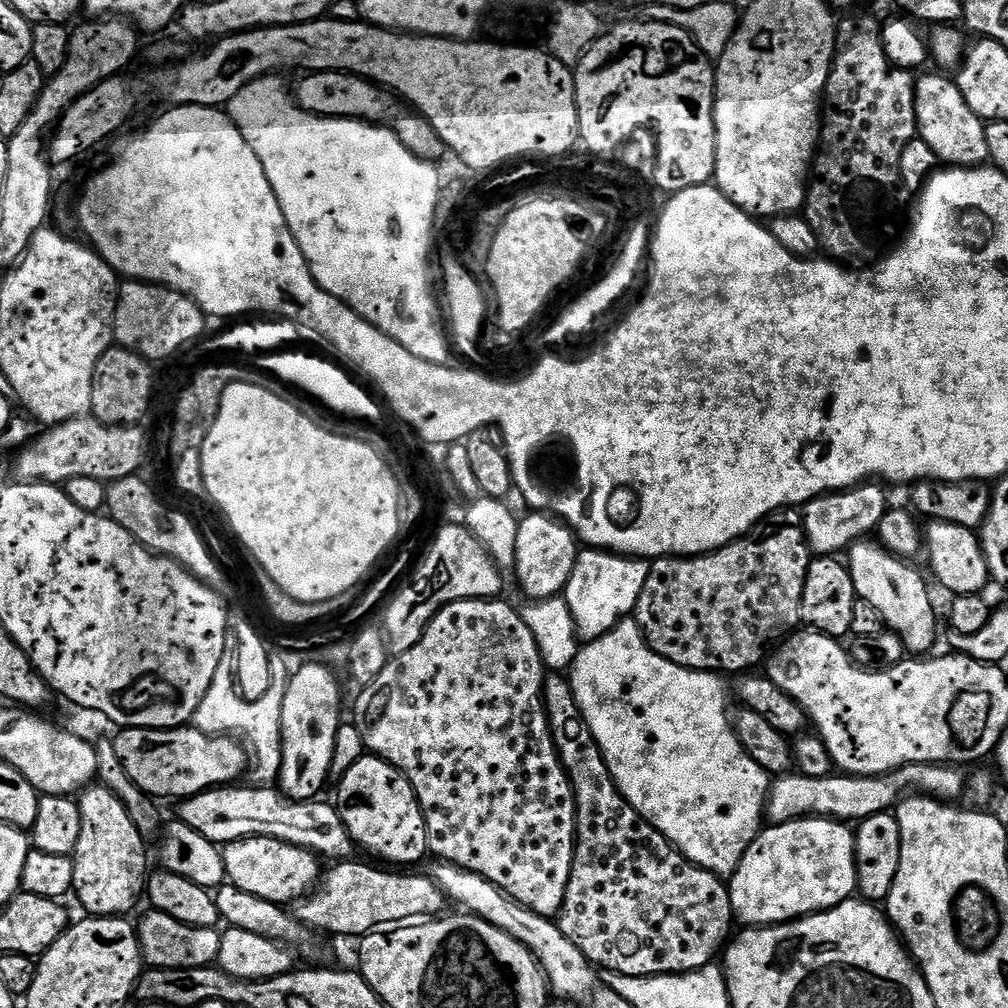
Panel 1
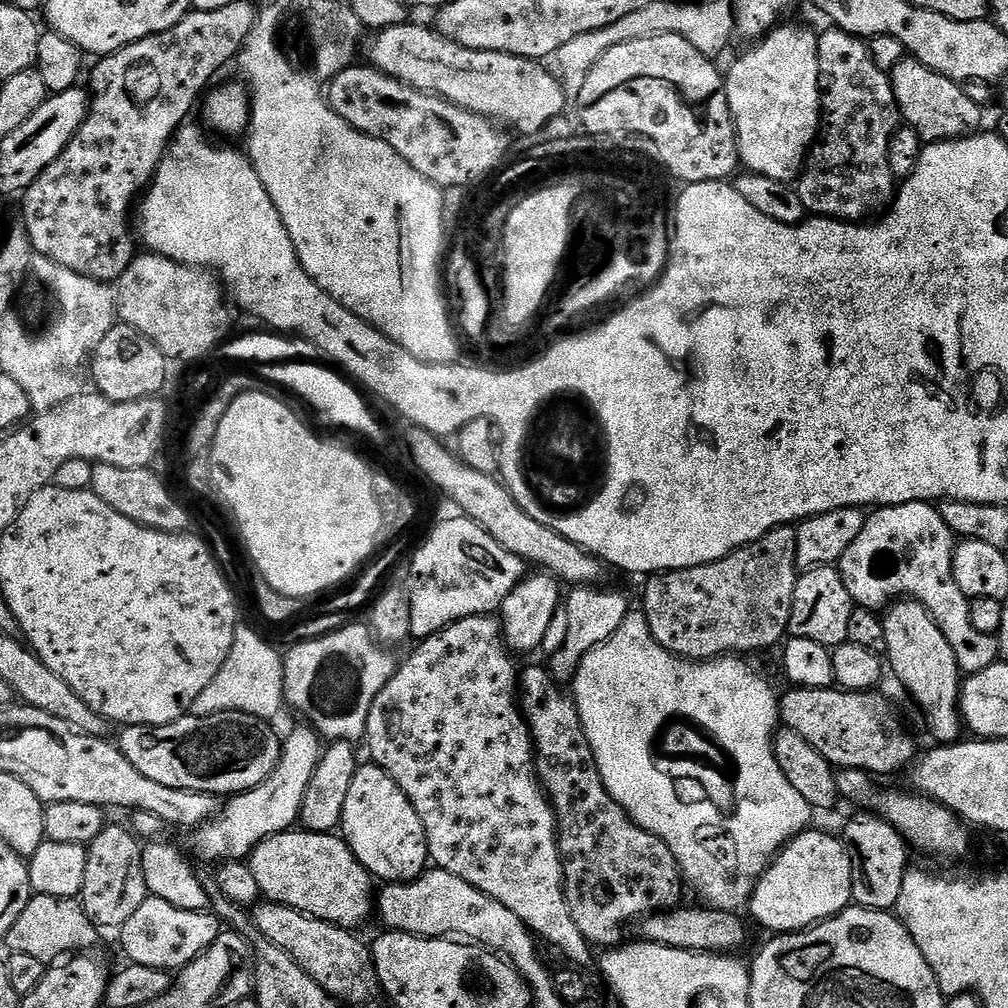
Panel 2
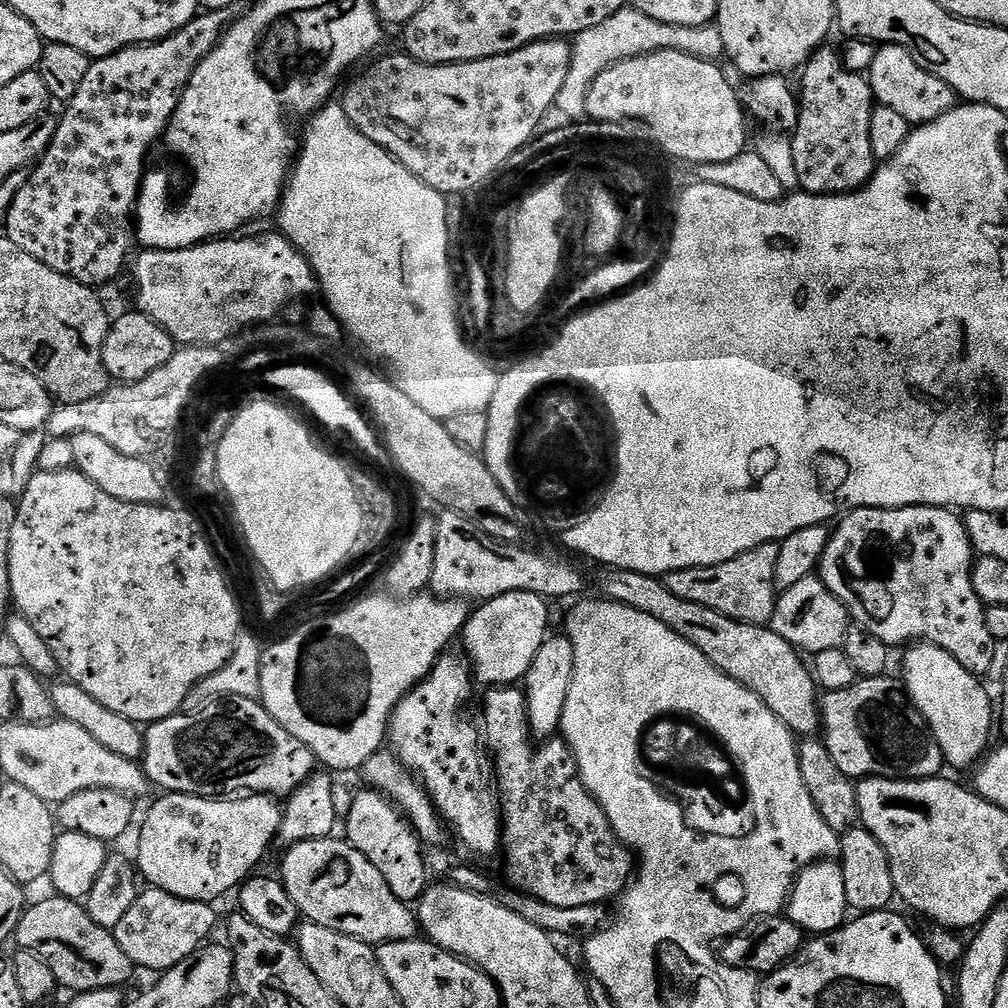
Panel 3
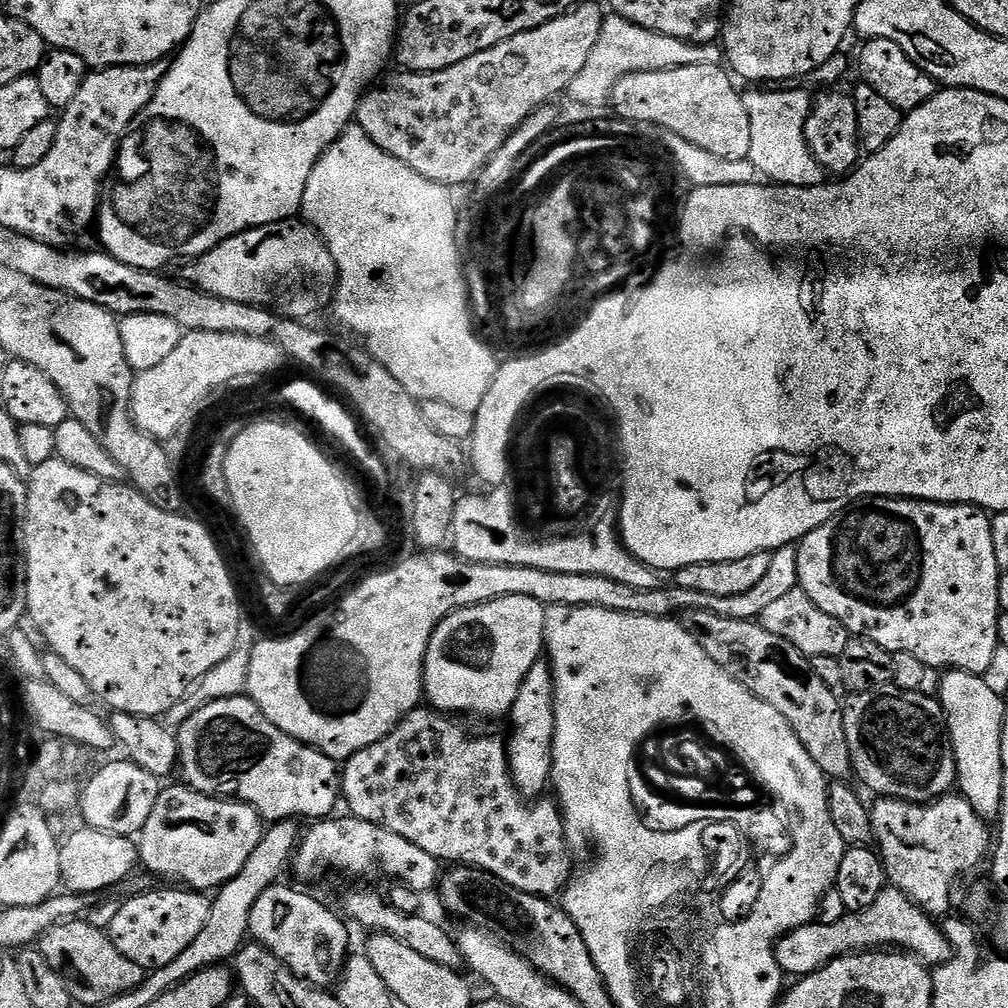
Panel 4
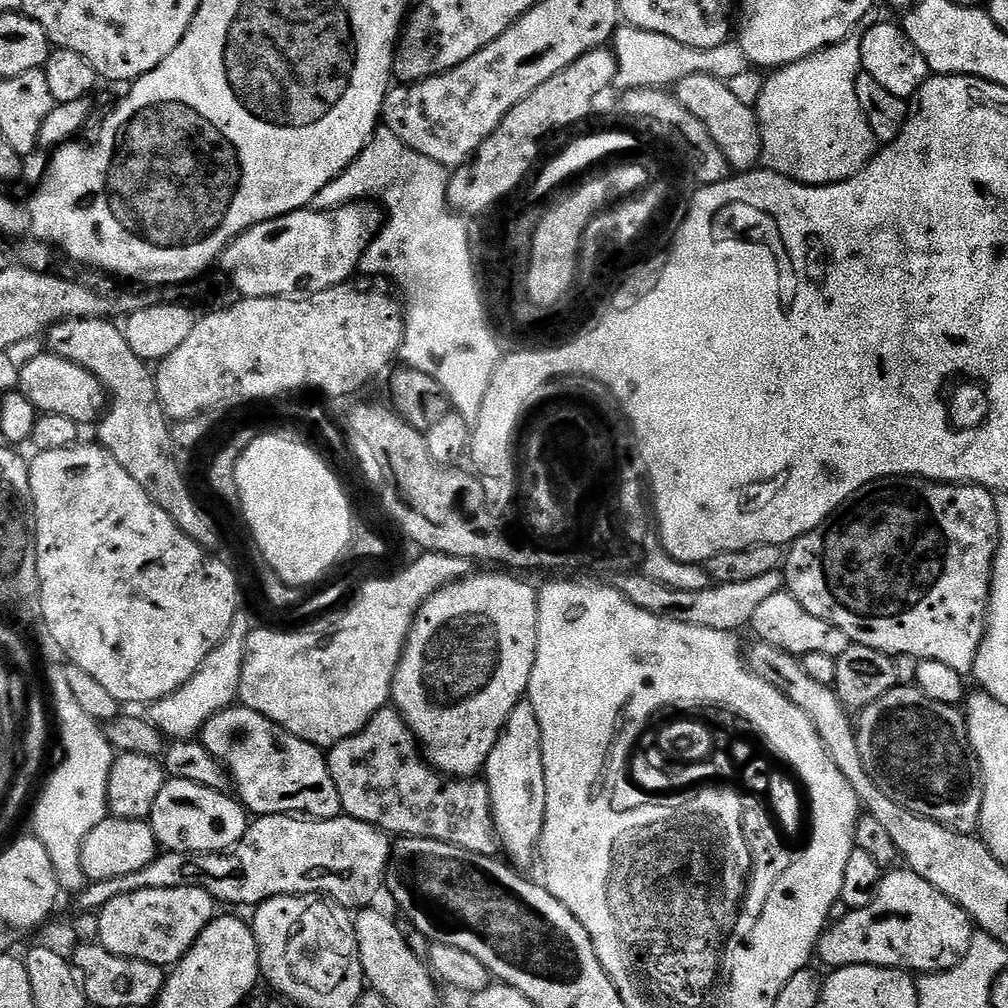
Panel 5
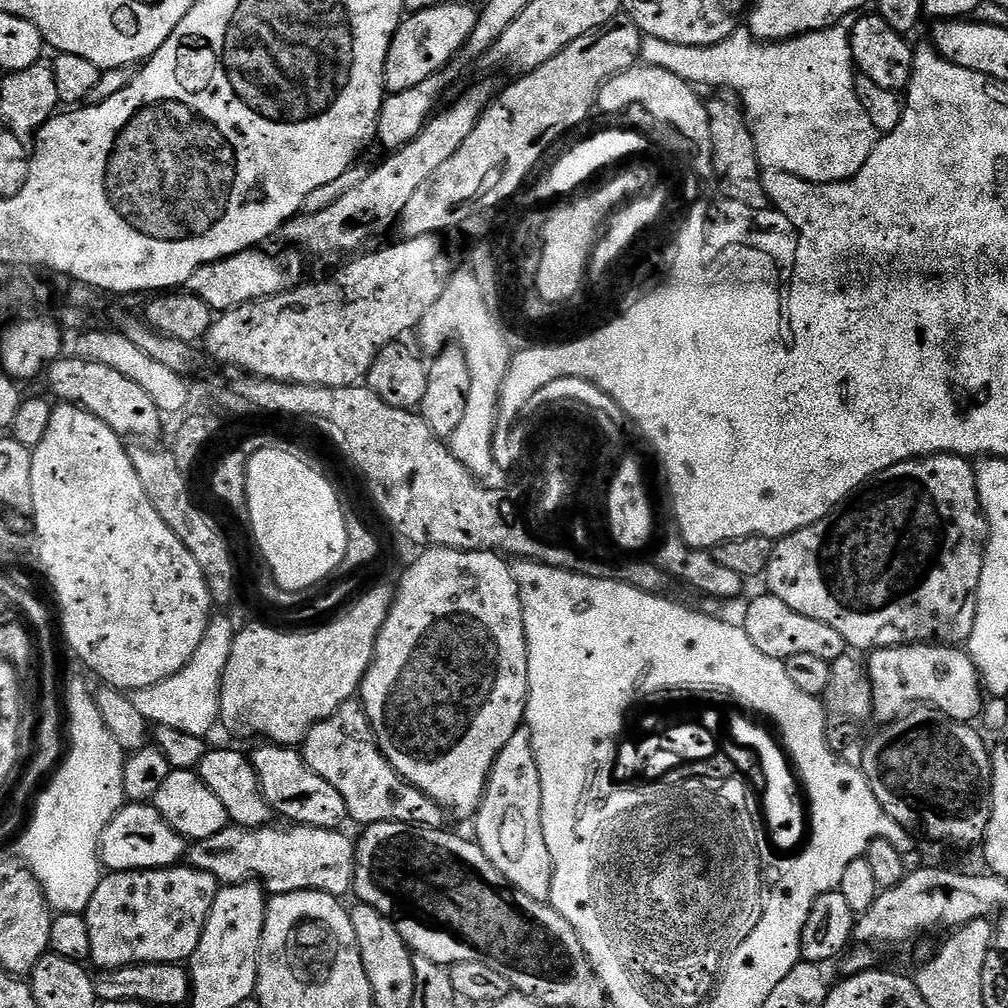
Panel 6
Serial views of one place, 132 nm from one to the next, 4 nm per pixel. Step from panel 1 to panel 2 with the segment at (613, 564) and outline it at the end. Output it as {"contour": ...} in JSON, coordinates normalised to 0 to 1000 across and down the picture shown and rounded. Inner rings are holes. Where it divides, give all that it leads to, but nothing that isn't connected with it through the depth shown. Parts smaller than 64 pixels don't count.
{"contour":[[[571,581],[563,588],[562,598],[558,603],[558,613],[562,617],[562,635],[552,647],[547,648],[546,666],[553,679],[566,680],[571,673],[571,666],[581,649],[589,645],[597,637],[601,637],[617,621],[623,611],[625,600],[615,587],[598,587],[595,581]]]}

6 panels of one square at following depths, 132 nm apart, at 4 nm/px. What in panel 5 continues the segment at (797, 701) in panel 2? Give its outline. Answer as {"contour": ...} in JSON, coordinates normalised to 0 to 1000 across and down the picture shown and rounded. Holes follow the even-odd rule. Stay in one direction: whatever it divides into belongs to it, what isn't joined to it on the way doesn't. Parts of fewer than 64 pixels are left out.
{"contour":[[[912,682],[884,683],[875,692],[863,696],[851,708],[848,715],[851,748],[855,748],[855,757],[859,759],[859,768],[883,792],[883,796],[891,796],[899,804],[911,808],[915,812],[923,812],[947,825],[969,824],[974,804],[974,788],[976,777],[972,771],[972,760],[968,749],[960,735],[960,720],[956,716],[956,707],[951,701],[924,694]]]}

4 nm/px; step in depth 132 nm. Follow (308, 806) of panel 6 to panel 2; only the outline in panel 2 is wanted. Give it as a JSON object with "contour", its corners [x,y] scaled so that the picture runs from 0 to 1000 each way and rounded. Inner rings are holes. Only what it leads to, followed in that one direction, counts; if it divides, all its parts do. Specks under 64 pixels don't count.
{"contour":[[[213,706],[207,710],[184,708],[168,718],[132,718],[117,733],[122,750],[145,772],[177,784],[208,786],[215,792],[247,786],[278,755],[279,731],[261,710],[247,706]]]}

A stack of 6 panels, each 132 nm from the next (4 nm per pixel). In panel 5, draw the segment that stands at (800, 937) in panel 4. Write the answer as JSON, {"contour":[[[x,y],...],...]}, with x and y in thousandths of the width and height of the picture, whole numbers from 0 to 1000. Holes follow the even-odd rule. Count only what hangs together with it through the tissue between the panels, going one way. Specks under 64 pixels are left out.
{"contour":[[[893,859],[874,868],[863,899],[844,902],[835,912],[822,916],[810,936],[809,947],[821,962],[858,956],[924,966],[950,958],[962,942],[965,928],[964,913],[951,899],[923,879],[919,871],[911,871],[911,867]]]}

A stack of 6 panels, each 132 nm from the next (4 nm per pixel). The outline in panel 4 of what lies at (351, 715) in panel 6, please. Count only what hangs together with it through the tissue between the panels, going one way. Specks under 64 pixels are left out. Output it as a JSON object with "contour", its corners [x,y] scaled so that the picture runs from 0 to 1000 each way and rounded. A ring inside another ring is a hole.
{"contour":[[[425,700],[412,702],[407,708],[401,710],[391,725],[383,728],[383,732],[371,736],[371,740],[363,740],[363,744],[355,744],[355,748],[340,755],[339,794],[342,799],[345,797],[344,805],[357,813],[373,817],[391,827],[399,827],[399,831],[403,831],[403,835],[411,835],[411,839],[423,843],[423,847],[427,847],[435,854],[443,855],[445,853],[445,858],[448,859],[477,861],[491,873],[502,875],[502,879],[506,879],[510,883],[518,883],[527,889],[555,890],[569,869],[567,853],[563,850],[563,833],[560,830],[560,825],[562,826],[560,807],[556,805],[555,797],[548,792],[536,792],[531,796],[525,796],[517,790],[512,782],[512,777],[508,774],[508,765],[504,762],[504,743],[501,735],[495,734],[492,730],[467,730],[452,714],[455,713],[445,712]]]}

